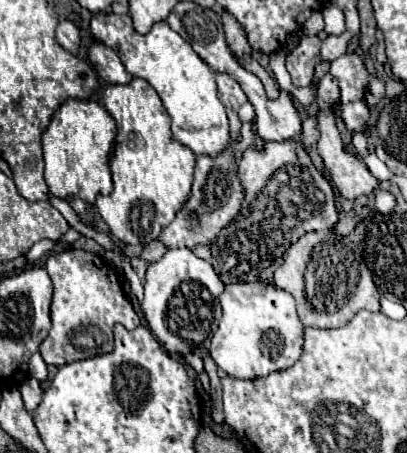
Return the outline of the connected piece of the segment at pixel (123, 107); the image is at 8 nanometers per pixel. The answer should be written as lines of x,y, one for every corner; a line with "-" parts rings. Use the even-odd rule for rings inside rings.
134,78
126,86
112,84
104,90
102,100
118,126
112,160
108,162
114,188
108,196
98,194
94,206
116,240
146,246
158,238
188,200
196,158
194,152
174,140
170,116
146,80

